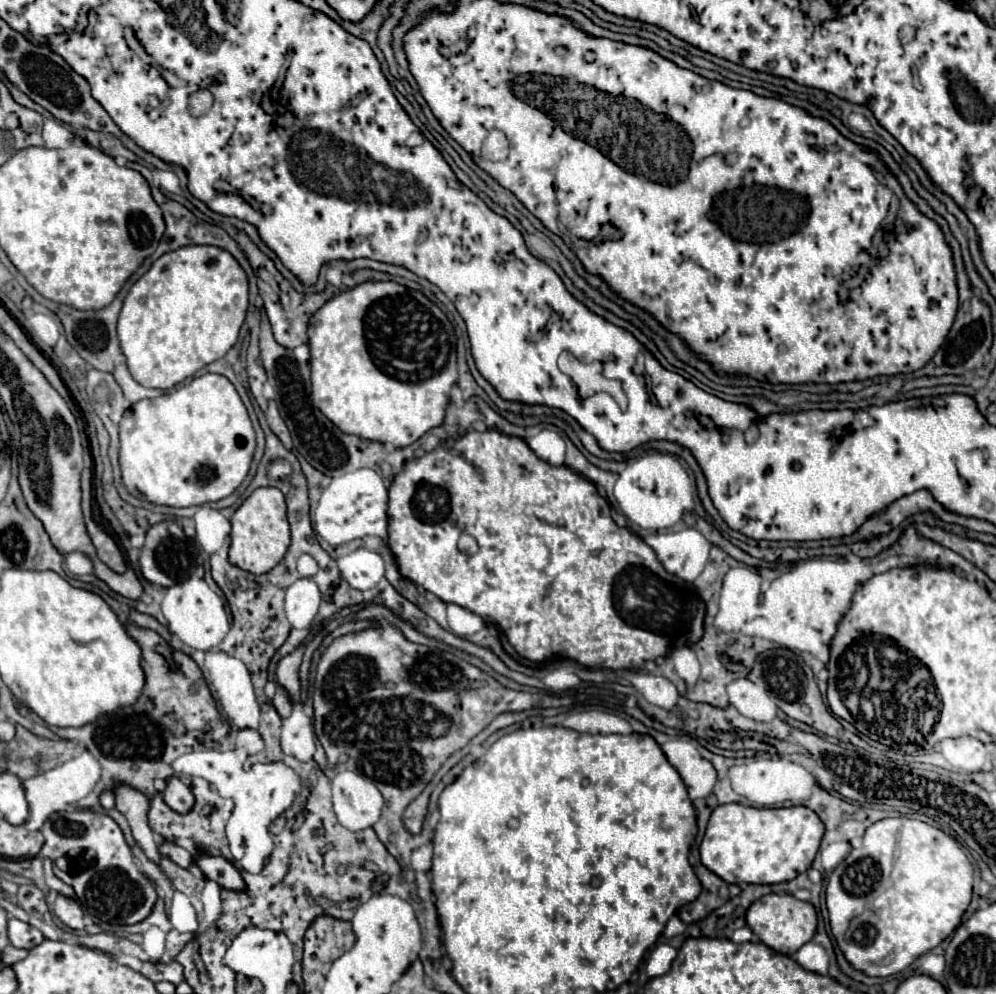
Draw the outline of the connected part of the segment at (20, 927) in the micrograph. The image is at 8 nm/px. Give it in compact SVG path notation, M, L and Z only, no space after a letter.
M11 919L9 921L9 941L15 947L21 949L31 949L35 945L39 945L43 941L43 933L39 929L35 929L33 925L19 921L19 919Z

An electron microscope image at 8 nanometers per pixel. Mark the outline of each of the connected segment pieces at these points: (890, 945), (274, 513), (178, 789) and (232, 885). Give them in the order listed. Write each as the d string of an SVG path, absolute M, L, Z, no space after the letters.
M881 819L865 831L863 845L853 849L829 875L825 897L833 937L855 969L869 977L889 977L909 967L917 957L937 947L957 929L969 907L971 887L973 865L953 837L917 819Z
M261 487L253 491L243 505L235 511L231 519L231 547L229 559L233 565L249 573L267 573L271 571L287 553L291 543L291 531L287 521L285 497L277 487Z
M177 777L167 779L167 789L165 789L165 793L163 793L163 799L165 799L165 803L167 803L173 811L177 811L177 813L181 813L181 815L189 813L189 811L193 809L193 805L195 805L195 795L193 795L191 787L185 785L185 783L183 783L181 779L177 779Z
M203 853L195 861L197 861L197 867L201 867L201 871L207 875L207 879L219 883L221 887L231 889L231 891L243 891L245 889L245 881L243 881L241 873L227 859Z

